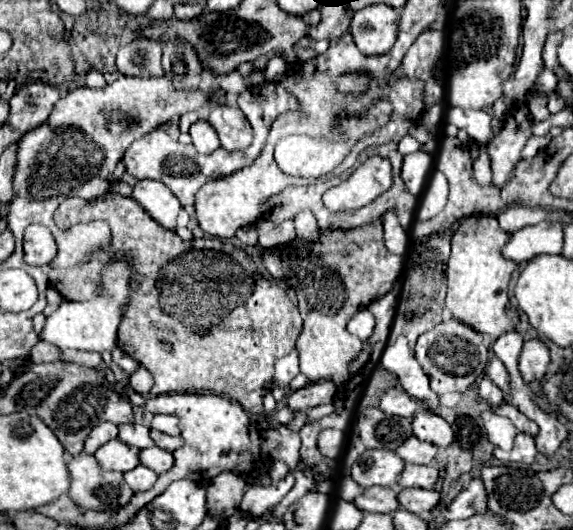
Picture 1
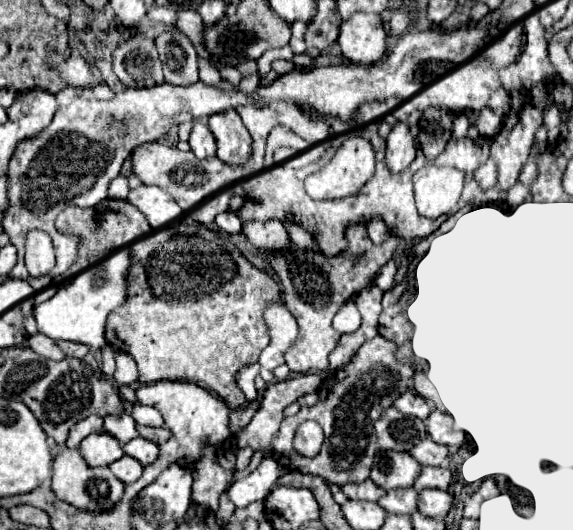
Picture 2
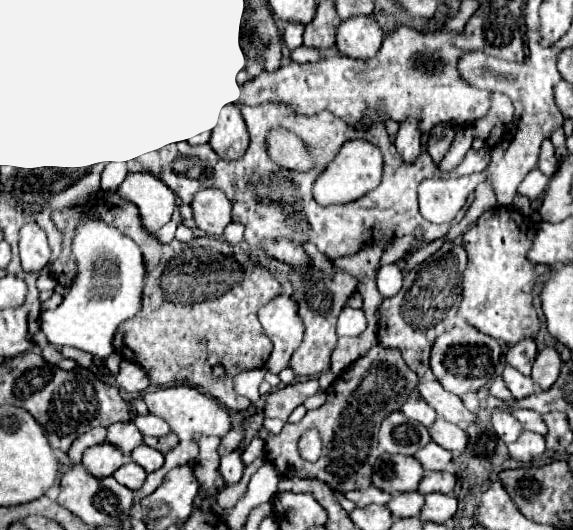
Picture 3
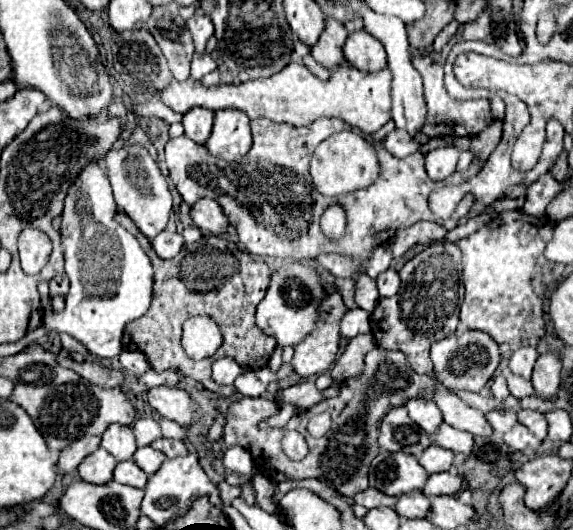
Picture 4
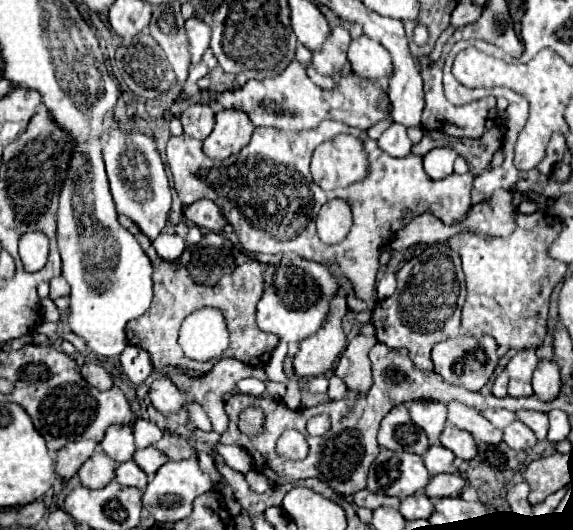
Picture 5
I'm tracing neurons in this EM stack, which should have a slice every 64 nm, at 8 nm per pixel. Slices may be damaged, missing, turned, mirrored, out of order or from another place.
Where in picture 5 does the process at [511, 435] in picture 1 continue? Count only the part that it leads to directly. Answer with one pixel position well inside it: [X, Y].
[500, 418]

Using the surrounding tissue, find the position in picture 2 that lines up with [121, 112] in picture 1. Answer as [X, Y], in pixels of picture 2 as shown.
[120, 119]

